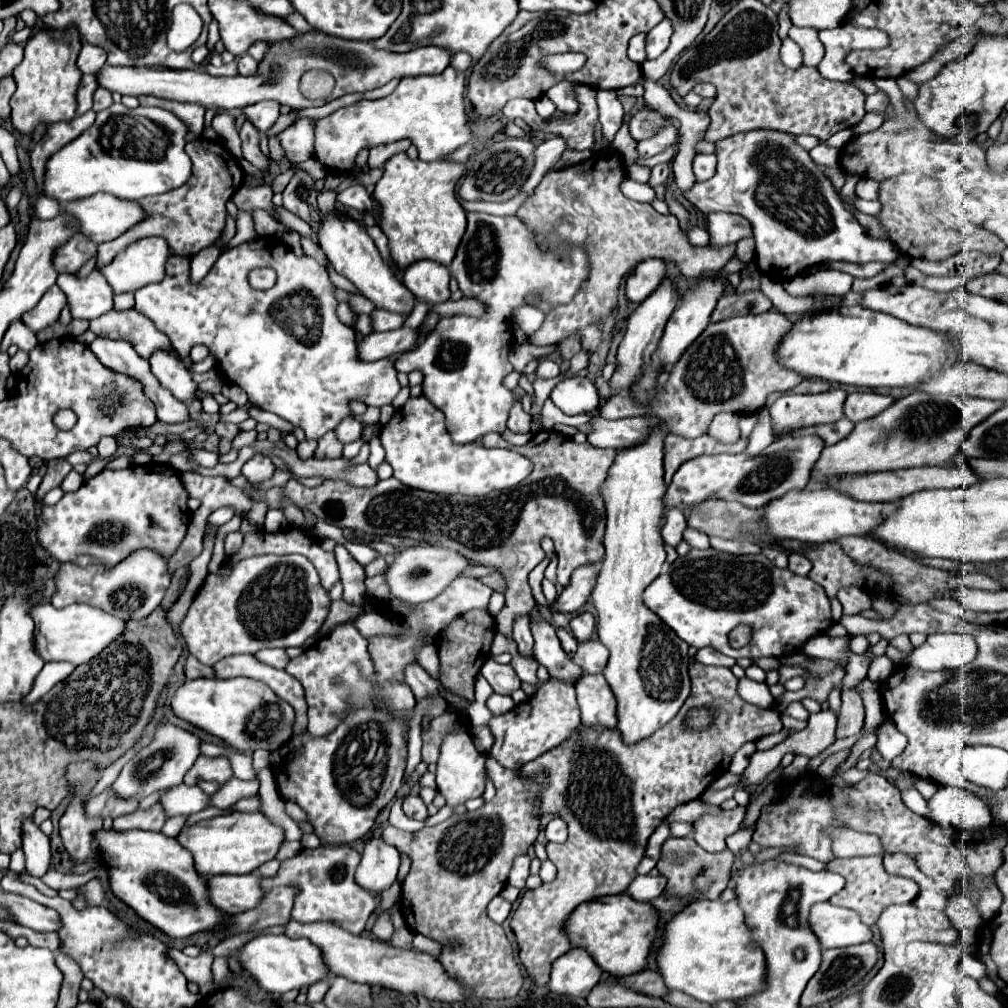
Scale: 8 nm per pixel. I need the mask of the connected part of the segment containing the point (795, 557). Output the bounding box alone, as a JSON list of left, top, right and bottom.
[788,552,812,576]

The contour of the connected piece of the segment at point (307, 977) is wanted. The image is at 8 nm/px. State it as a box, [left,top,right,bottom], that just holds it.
[238,934,330,996]

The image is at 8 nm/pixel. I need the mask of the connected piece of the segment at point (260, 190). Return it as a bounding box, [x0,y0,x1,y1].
[234,186,274,214]

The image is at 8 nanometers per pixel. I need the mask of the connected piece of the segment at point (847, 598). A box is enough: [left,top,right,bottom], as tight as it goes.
[838,588,872,614]

